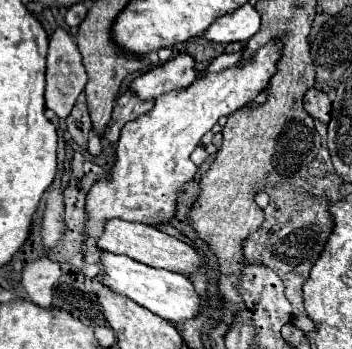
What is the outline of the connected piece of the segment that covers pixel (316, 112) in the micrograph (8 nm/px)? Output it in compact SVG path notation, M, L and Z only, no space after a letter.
M314 87L308 89L306 95L304 95L304 107L314 119L320 119L322 123L328 123L328 119L330 119L330 99L328 99L326 93L322 93Z

